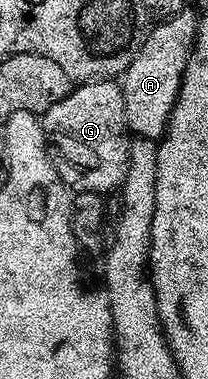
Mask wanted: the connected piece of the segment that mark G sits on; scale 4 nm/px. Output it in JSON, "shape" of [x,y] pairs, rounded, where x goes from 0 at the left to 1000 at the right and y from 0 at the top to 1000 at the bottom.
{"shape":[[[457,211],[361,224],[308,264],[197,303],[226,377],[279,385],[279,464],[361,504],[563,504],[615,454],[635,356],[606,338],[587,230],[548,211]]]}

